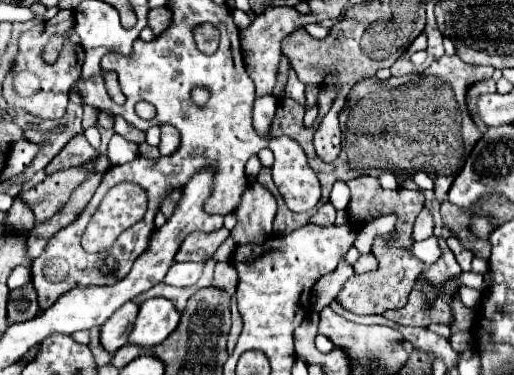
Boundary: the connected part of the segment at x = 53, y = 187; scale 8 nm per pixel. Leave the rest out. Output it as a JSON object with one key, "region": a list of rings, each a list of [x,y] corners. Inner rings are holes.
{"region":[[[71,168],[71,170],[63,170],[63,172],[55,172],[51,176],[47,176],[41,184],[37,184],[35,188],[21,192],[19,198],[29,204],[29,208],[35,214],[37,222],[43,222],[47,218],[51,218],[51,214],[55,214],[57,210],[63,208],[63,204],[67,202],[67,198],[71,196],[71,192],[85,180],[89,178],[89,172],[81,170],[81,168]]]}

